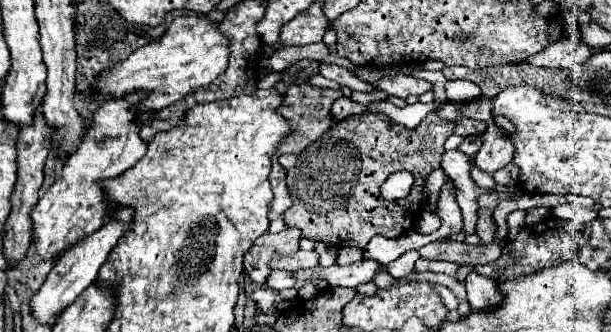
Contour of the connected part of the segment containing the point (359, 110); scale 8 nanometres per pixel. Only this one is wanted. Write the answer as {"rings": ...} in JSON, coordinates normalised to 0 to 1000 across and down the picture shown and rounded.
{"rings":[[[561,295],[558,307],[545,313],[545,349],[552,349],[555,361],[561,361],[571,343],[594,343],[594,337],[604,337],[607,325],[610,325],[610,307],[588,313],[588,307],[578,307],[571,295]]]}

